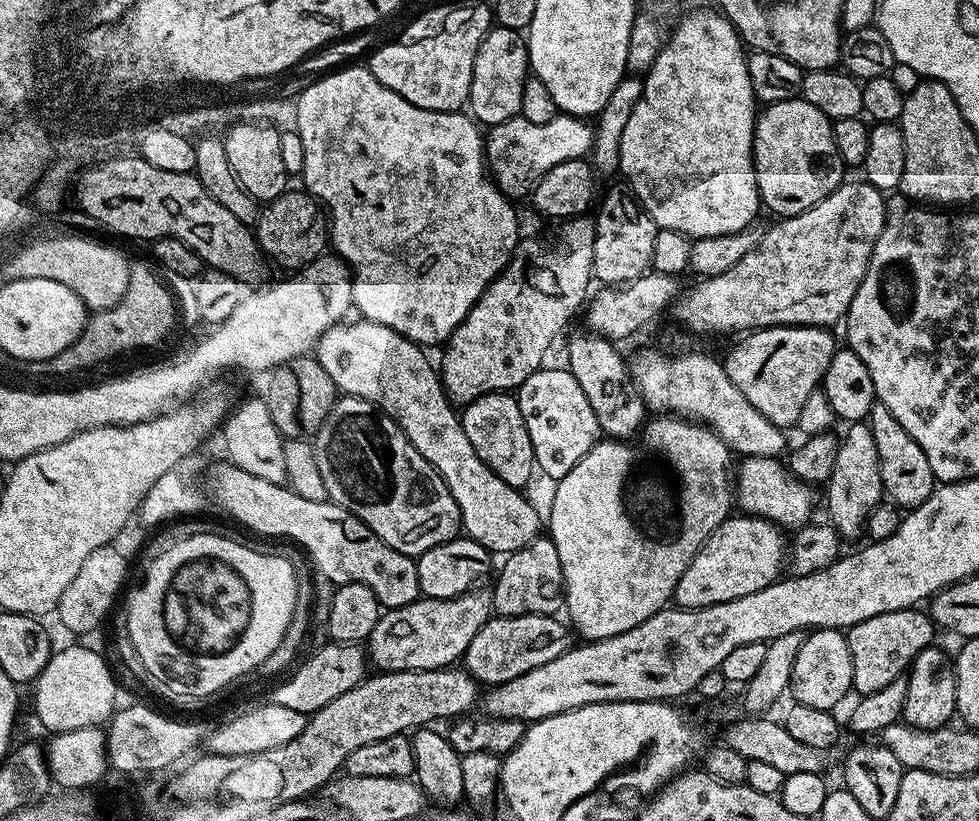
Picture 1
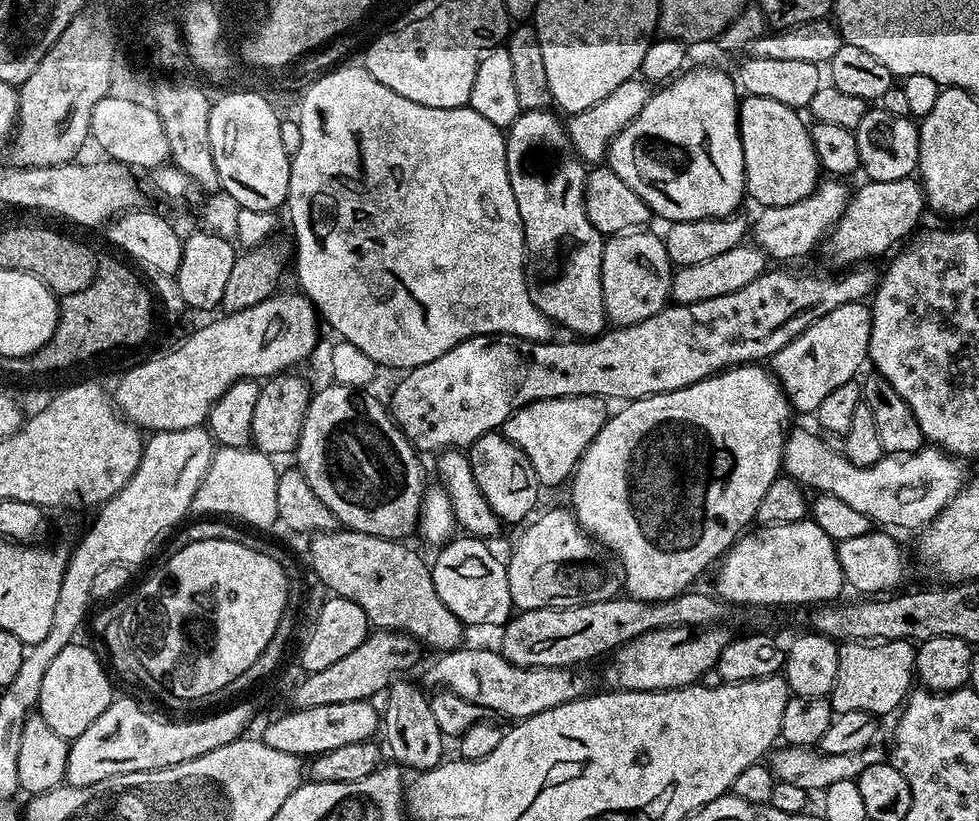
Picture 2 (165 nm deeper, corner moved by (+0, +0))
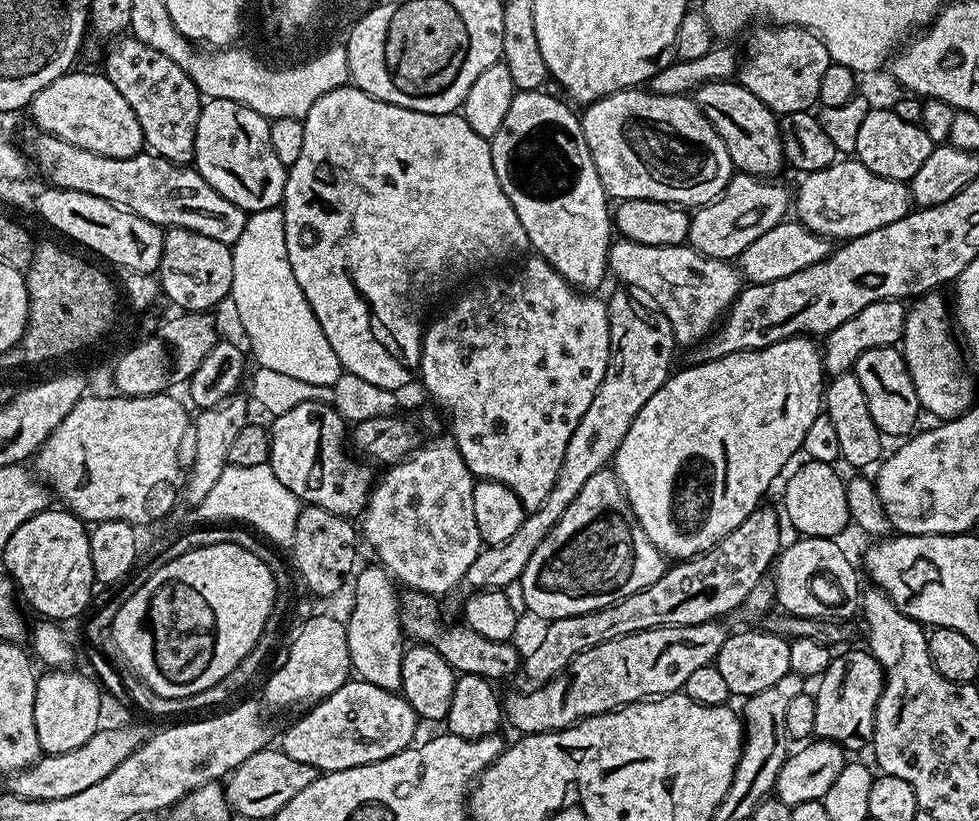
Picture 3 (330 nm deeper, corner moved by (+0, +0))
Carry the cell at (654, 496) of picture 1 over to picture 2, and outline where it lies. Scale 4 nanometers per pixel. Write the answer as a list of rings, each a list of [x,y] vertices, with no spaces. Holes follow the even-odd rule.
[[[756,362],[737,364],[735,368],[725,368],[715,376],[708,376],[704,380],[674,390],[670,394],[663,392],[653,396],[644,396],[641,400],[629,400],[617,408],[620,409],[613,416],[611,413],[605,419],[602,430],[590,442],[583,458],[576,465],[576,471],[570,480],[570,485],[572,484],[570,508],[576,521],[580,523],[580,527],[589,536],[599,540],[616,557],[622,569],[622,588],[627,595],[646,602],[669,600],[678,594],[689,591],[695,585],[692,583],[712,563],[713,567],[736,543],[741,533],[755,521],[758,502],[762,502],[766,489],[770,487],[770,482],[774,482],[774,478],[781,475],[784,463],[784,441],[790,431],[788,419],[794,416],[794,409],[788,402],[788,395],[780,389],[780,381],[772,375],[767,367]]]

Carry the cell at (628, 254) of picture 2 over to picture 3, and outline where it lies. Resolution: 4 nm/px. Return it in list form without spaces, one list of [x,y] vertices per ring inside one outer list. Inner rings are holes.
[[[624,292],[607,297],[610,326],[608,369],[602,378],[602,386],[598,386],[594,394],[594,402],[590,402],[590,410],[582,414],[582,422],[578,422],[574,434],[570,434],[570,442],[566,442],[566,458],[562,458],[562,470],[558,470],[558,478],[554,478],[554,490],[546,494],[546,502],[542,502],[538,510],[525,515],[521,528],[508,541],[481,547],[462,581],[468,590],[508,590],[511,584],[513,587],[519,581],[526,570],[526,562],[534,558],[534,550],[542,546],[546,534],[550,534],[558,518],[566,514],[582,486],[615,461],[618,446],[622,446],[622,438],[626,438],[626,430],[630,430],[630,422],[638,418],[638,410],[654,398],[673,371],[672,355],[678,351],[678,345],[670,322],[659,310],[653,310],[647,303],[639,304],[635,295]]]

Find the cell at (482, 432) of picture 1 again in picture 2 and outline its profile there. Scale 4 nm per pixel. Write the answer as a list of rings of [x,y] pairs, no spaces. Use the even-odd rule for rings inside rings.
[[[503,431],[482,434],[482,438],[468,445],[466,455],[478,490],[482,490],[486,502],[503,523],[527,521],[533,515],[532,507],[542,493],[540,479],[534,474],[534,466],[530,466],[530,458],[526,458],[524,451],[510,442]]]

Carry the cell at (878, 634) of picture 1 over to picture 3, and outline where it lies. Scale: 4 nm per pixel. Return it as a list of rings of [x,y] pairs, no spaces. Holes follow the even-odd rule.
[[[867,650],[844,652],[841,656],[836,654],[828,663],[828,668],[824,671],[823,676],[819,677],[817,684],[820,685],[814,689],[816,697],[816,705],[814,706],[815,735],[821,740],[829,740],[839,744],[845,750],[851,750],[851,748],[867,749],[872,742],[878,698],[882,698],[882,690],[884,689],[884,672],[880,668],[880,663]]]

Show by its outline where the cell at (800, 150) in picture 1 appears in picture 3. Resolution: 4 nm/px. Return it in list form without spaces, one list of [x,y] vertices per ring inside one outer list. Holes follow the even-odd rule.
[[[732,78],[706,82],[696,89],[694,99],[710,126],[714,126],[718,138],[722,138],[726,154],[730,154],[730,162],[737,173],[772,178],[780,167],[785,167],[777,113],[771,112],[766,102],[754,98],[746,86]]]

